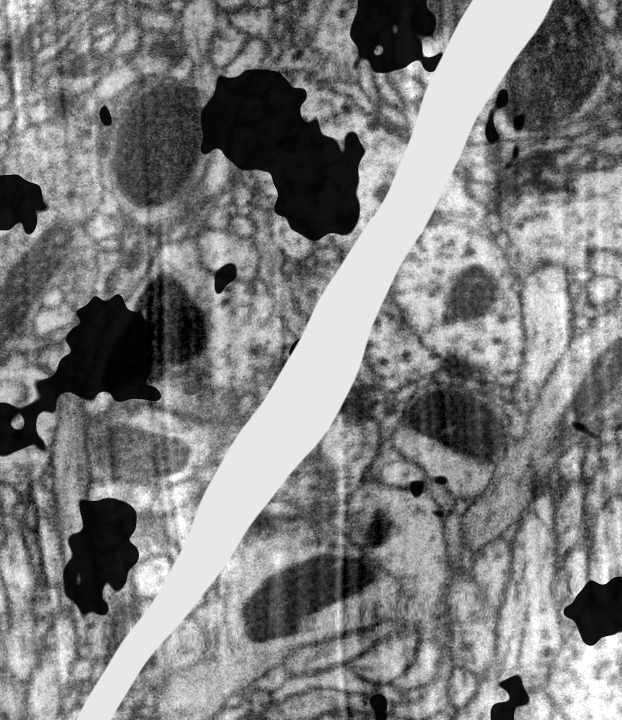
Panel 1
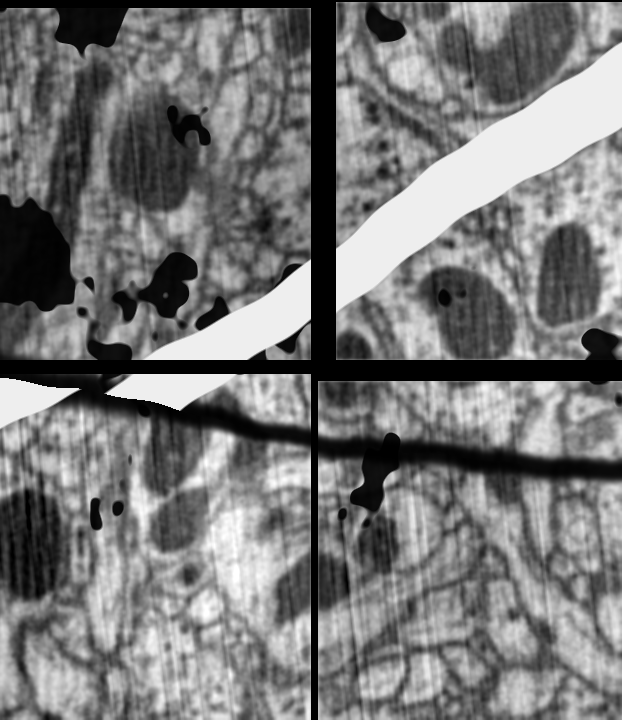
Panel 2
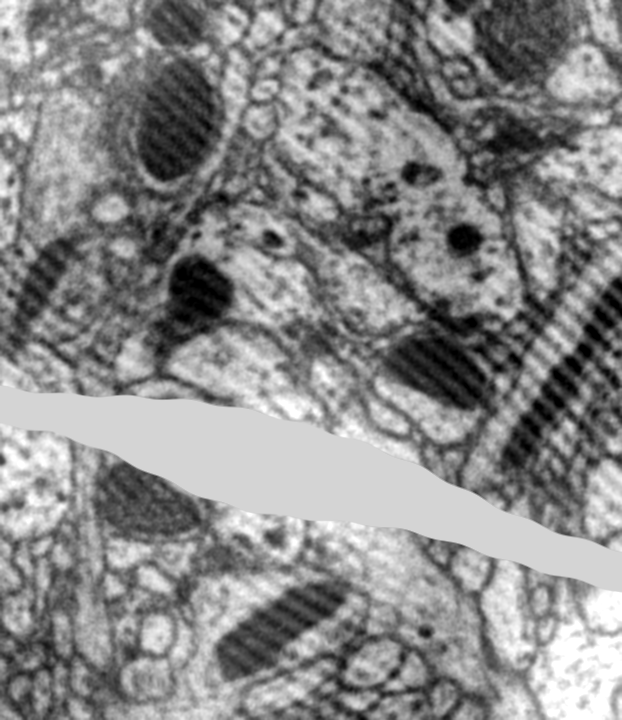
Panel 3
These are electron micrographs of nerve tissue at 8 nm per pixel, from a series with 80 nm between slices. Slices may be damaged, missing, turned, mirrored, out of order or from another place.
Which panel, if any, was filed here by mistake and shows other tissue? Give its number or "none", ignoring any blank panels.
none

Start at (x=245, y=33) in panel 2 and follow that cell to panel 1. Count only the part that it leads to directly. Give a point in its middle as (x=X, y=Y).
(x=226, y=45)

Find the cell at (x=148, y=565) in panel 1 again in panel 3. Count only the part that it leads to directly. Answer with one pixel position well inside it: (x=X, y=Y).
(x=157, y=630)

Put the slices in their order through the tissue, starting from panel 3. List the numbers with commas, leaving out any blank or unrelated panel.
3, 1, 2

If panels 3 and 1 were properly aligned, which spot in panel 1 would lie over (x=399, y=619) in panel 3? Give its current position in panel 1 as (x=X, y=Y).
(x=420, y=610)

